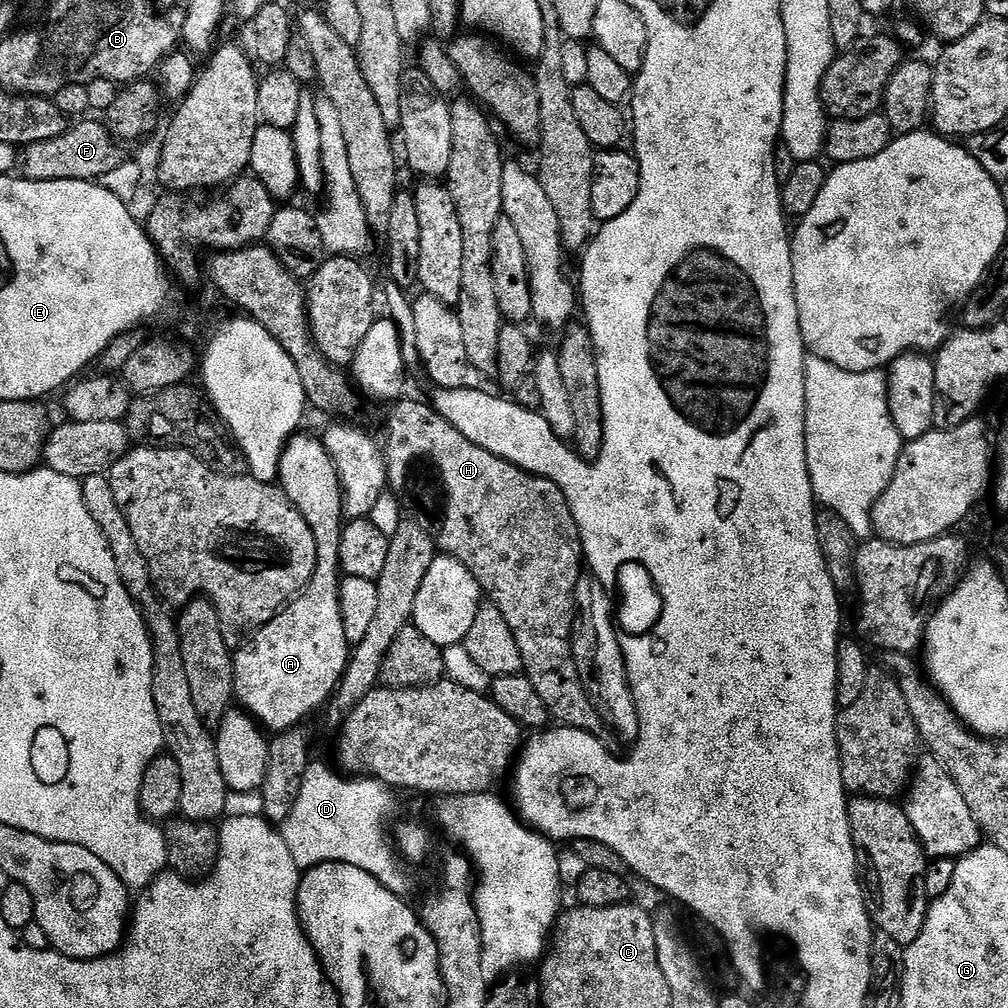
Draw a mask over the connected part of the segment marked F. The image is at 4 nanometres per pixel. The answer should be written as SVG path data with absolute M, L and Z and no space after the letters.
M84 118L73 123L58 138L50 142L34 142L23 149L18 164L25 180L50 182L51 180L90 180L99 181L102 174L118 170L126 159L126 153L120 148L111 132L103 123L95 124L92 118Z

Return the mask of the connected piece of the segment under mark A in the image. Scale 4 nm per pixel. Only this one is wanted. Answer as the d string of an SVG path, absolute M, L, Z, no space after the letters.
M304 435L293 436L284 447L278 484L314 534L314 574L295 600L286 604L270 623L255 629L248 638L252 640L235 649L232 662L236 679L234 696L239 707L261 729L272 734L289 732L303 725L311 712L320 707L321 711L331 701L350 659L340 605L340 530L346 523L344 490L323 439Z

